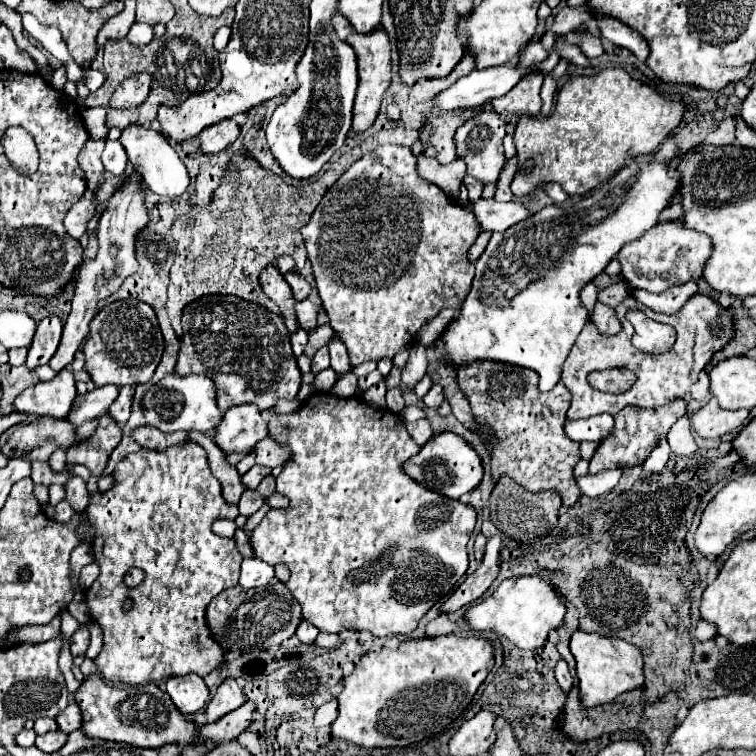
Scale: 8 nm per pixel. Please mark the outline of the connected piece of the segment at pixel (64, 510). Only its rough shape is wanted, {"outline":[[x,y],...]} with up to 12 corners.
{"outline":[[63,499],[55,507],[55,519],[59,525],[69,525],[73,507]]}

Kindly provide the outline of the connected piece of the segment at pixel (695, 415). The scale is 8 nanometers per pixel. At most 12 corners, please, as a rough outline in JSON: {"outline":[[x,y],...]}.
{"outline":[[717,399],[691,413],[701,437],[735,431],[749,411],[719,409]]}

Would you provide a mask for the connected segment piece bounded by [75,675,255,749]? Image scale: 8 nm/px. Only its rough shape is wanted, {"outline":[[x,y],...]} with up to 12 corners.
{"outline":[[89,675],[75,701],[97,739],[159,749],[233,741],[243,703],[195,725],[155,683],[107,685]]}

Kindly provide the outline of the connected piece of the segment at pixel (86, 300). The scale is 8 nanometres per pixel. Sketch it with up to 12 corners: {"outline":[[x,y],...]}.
{"outline":[[133,171],[101,213],[97,257],[83,261],[49,367],[73,361],[97,301],[137,271],[147,225]]}

